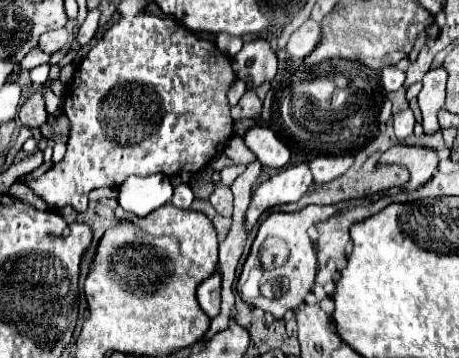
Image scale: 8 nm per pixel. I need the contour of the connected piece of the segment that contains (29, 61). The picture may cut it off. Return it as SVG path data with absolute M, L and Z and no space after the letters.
M35 47L35 49L31 49L23 59L21 59L21 67L23 69L33 69L33 67L37 67L37 65L43 65L43 63L47 63L49 61L49 55L47 53L43 53L39 47Z

